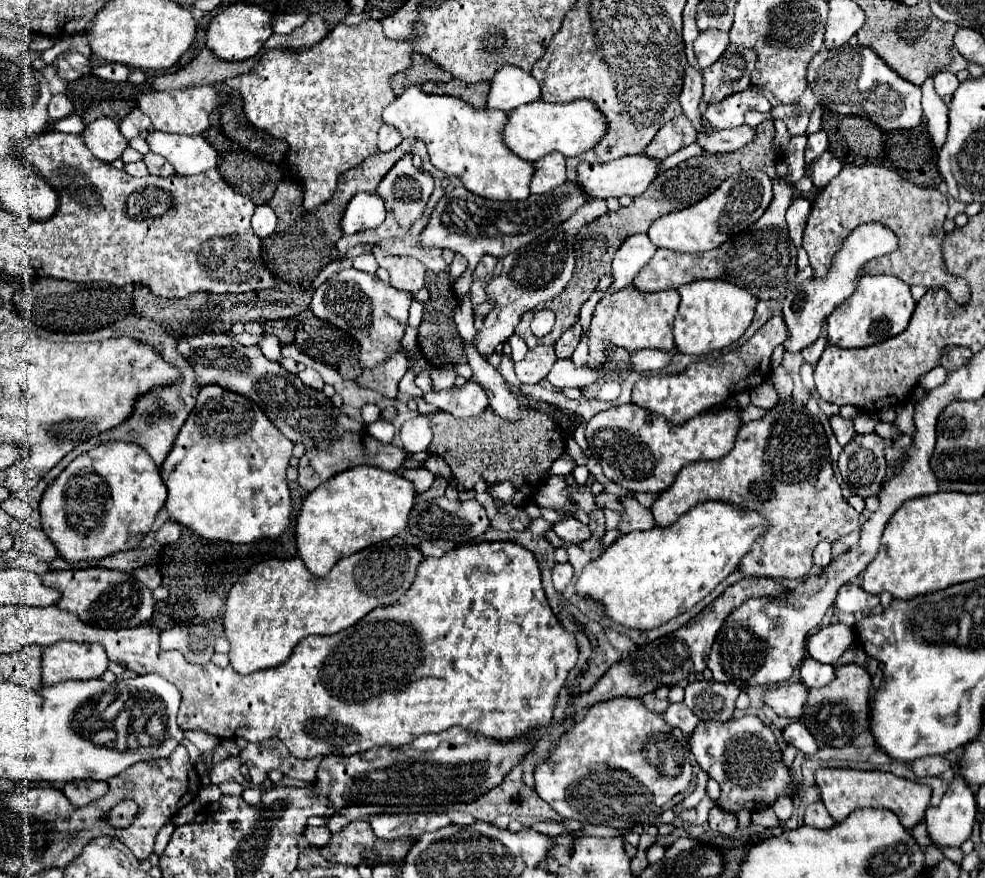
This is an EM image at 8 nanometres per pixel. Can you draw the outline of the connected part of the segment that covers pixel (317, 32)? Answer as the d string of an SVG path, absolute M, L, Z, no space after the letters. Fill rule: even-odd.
M310 15L308 21L288 35L270 35L264 49L268 47L286 47L286 49L300 49L300 47L314 47L324 35L328 33L326 23L318 15Z

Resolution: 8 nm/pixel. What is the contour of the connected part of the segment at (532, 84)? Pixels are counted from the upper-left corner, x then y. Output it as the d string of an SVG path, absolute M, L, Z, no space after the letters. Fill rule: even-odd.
M506 65L490 81L488 107L502 109L508 113L510 109L532 103L538 97L540 97L538 81L530 73L514 65Z

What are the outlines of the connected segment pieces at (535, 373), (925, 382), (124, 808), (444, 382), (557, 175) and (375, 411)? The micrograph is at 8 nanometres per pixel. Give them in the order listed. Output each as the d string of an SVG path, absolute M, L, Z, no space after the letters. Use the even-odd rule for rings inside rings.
M536 345L534 349L530 349L526 353L526 357L516 363L514 371L516 371L516 377L522 381L522 383L528 383L528 385L536 385L540 379L544 379L548 375L548 371L552 369L556 361L556 355L554 355L554 347L548 347L548 345Z
M934 367L932 371L928 371L926 375L920 377L920 385L922 385L924 389L932 391L932 389L940 387L942 383L946 383L946 375L948 375L948 371L946 371L944 367Z
M122 801L118 803L110 813L108 813L108 819L114 827L124 827L124 825L130 825L132 819L136 815L136 803L130 803L130 801Z
M446 365L446 367L438 367L438 369L434 369L434 373L432 373L432 381L434 381L436 391L442 391L442 389L452 387L454 381L456 381L456 369L454 369L454 365Z
M548 153L546 157L538 159L534 163L534 175L530 183L530 193L542 195L554 187L558 187L562 181L566 181L566 165L564 155Z
M366 403L366 405L362 407L362 421L364 421L366 425L372 423L372 421L378 421L378 417L380 417L380 409L378 409L378 405Z

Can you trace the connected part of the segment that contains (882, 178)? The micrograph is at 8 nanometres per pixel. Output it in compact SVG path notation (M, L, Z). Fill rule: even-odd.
M846 165L824 189L820 189L818 197L812 203L812 211L804 229L804 241L802 247L808 251L810 255L810 265L814 271L816 279L824 279L830 271L830 263L834 259L834 255L838 253L838 249L842 247L844 239L860 225L864 223L882 223L888 229L892 229L898 237L898 249L890 255L872 259L864 265L862 273L864 275L894 275L898 279L902 279L906 285L922 285L922 287L936 287L942 285L944 289L948 289L948 293L952 295L952 299L956 303L966 303L968 301L968 287L964 279L952 277L944 271L944 263L942 263L942 239L944 239L944 229L942 223L946 219L948 213L948 199L944 193L940 193L936 187L918 187L910 181L904 181L896 171L886 169L886 167L878 167L878 165Z

